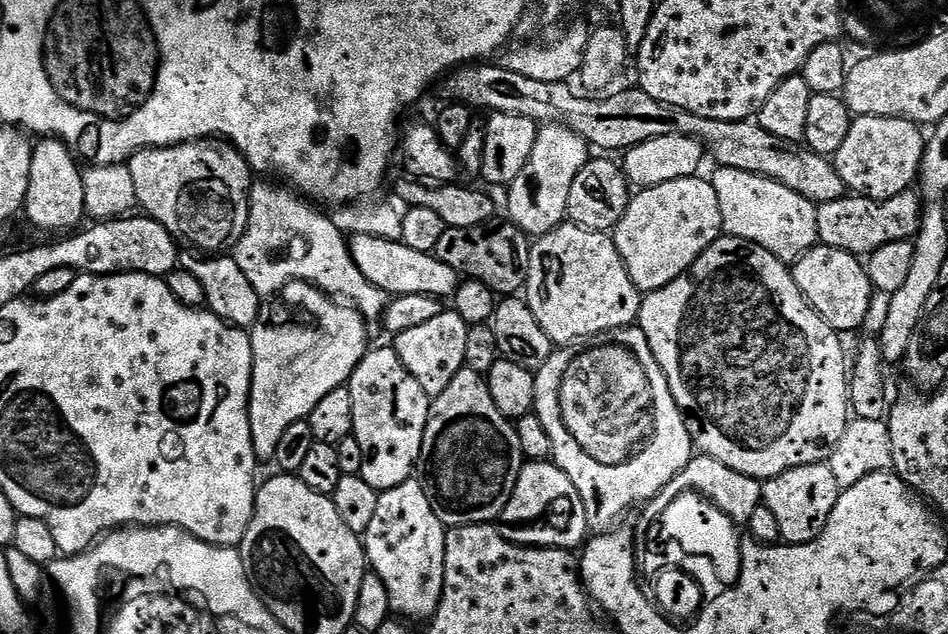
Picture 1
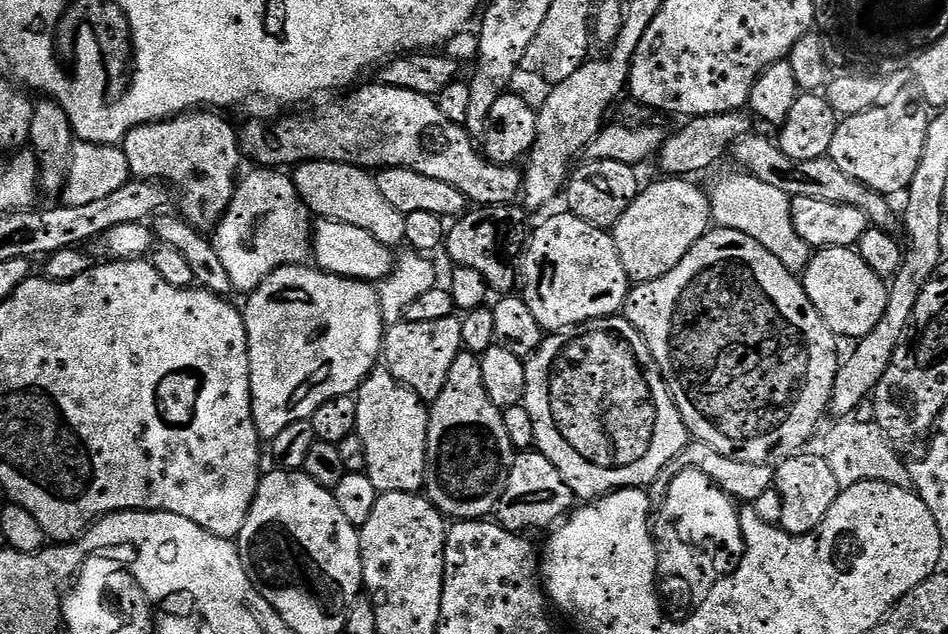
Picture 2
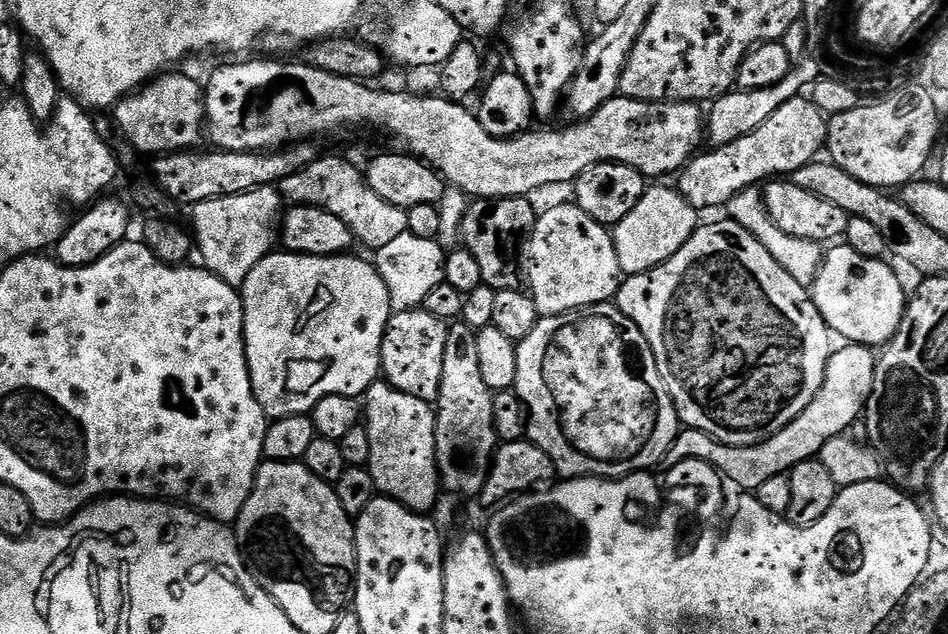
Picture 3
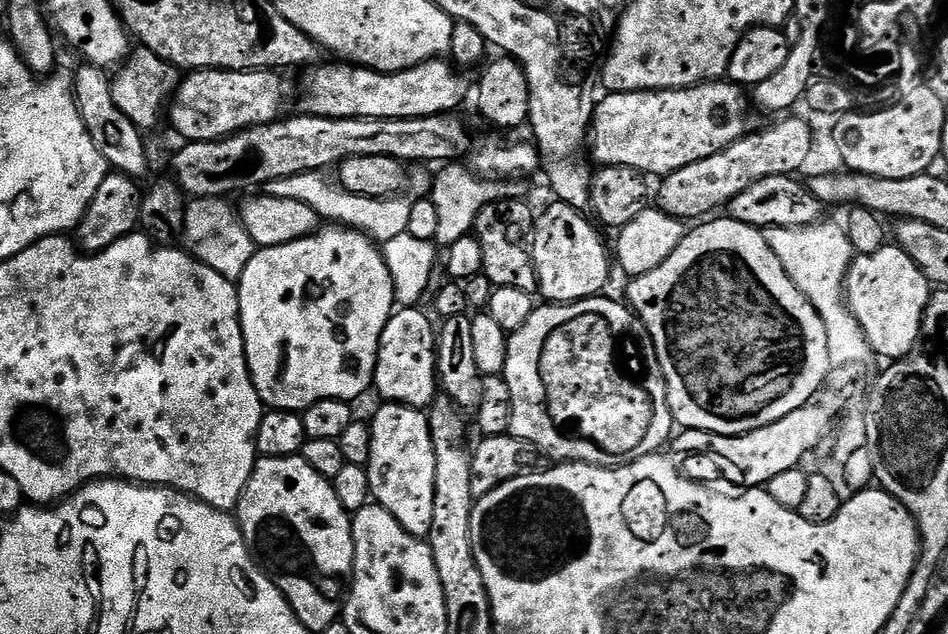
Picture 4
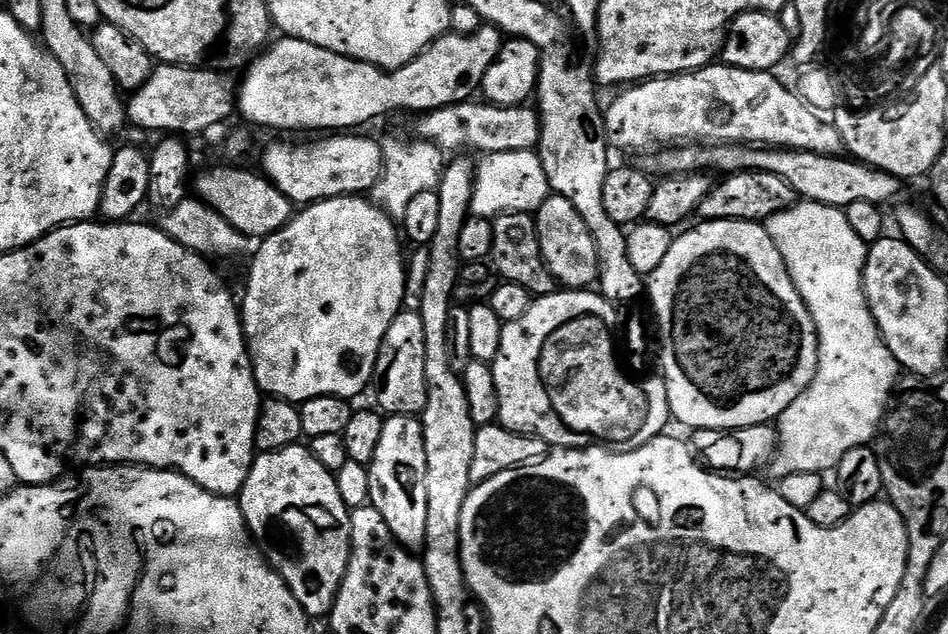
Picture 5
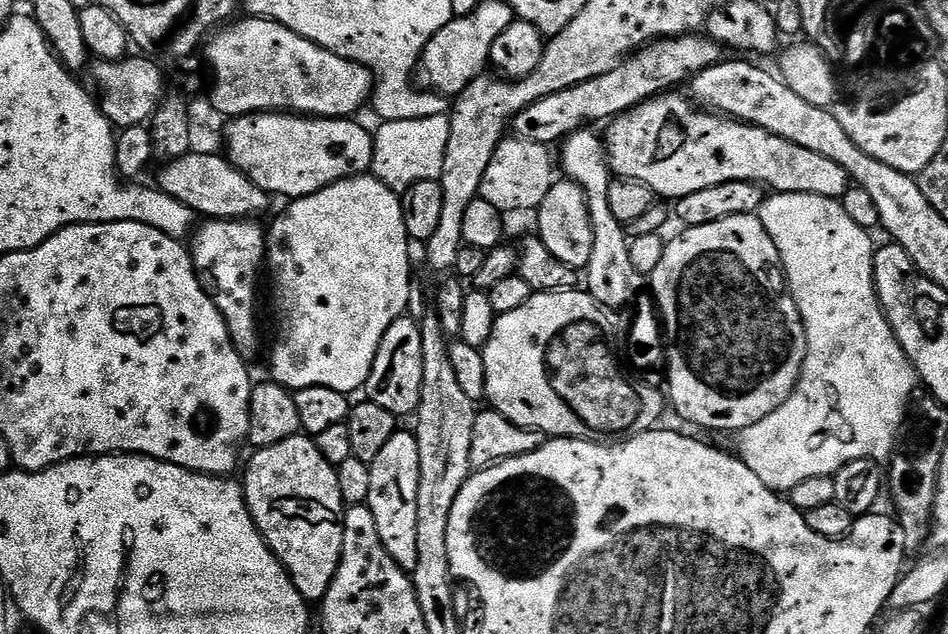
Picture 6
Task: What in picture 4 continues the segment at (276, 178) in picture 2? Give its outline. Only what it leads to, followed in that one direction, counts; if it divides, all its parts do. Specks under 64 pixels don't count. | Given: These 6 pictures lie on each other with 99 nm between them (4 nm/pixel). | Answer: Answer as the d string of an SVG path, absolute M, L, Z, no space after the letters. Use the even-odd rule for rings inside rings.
M224 198L189 199L184 223L184 240L187 251L197 260L210 266L210 270L218 270L222 278L236 282L258 249L245 230L244 223L240 221L237 209L231 208L228 203Z

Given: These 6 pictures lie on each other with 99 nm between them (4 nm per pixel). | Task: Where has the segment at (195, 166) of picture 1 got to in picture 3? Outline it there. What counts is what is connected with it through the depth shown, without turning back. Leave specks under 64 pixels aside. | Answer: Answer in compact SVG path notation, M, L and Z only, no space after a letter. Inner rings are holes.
M180 70L157 76L135 94L118 101L114 109L116 124L120 127L121 134L128 139L125 141L137 153L144 155L145 152L148 158L195 149L206 128L201 81L191 80L176 71Z

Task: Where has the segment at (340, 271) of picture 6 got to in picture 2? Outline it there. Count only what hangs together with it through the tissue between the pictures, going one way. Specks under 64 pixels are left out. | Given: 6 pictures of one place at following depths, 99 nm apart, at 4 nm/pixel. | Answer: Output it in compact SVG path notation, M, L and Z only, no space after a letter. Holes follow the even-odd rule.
M288 264L274 270L250 293L248 305L242 308L248 335L254 426L264 442L270 442L294 422L311 420L314 410L318 410L322 402L353 395L377 367L382 356L386 325L379 291L367 280L351 280L316 266L308 267Z

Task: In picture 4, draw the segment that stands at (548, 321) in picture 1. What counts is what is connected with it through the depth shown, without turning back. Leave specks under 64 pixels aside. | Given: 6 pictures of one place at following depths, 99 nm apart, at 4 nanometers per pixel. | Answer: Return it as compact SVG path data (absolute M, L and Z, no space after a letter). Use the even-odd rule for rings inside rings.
M552 202L544 213L539 213L536 231L532 234L532 261L540 283L539 295L544 296L545 301L573 304L576 300L588 300L605 291L610 248L604 245L595 227L597 225L583 211L571 208L569 204Z

